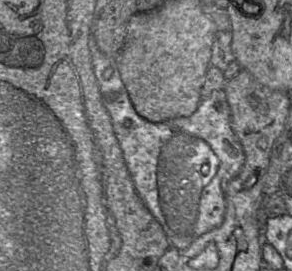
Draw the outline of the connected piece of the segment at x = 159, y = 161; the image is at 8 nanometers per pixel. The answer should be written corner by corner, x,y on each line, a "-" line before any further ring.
92,36
89,38
92,66
97,78
102,102
108,111
115,136
135,190
150,213
162,226
169,246
178,251
187,249
199,236
221,226
225,215
225,192
229,182
241,171
245,154
230,125
230,108
225,92
216,90
188,117
152,123
137,114
121,80
115,57
104,55

